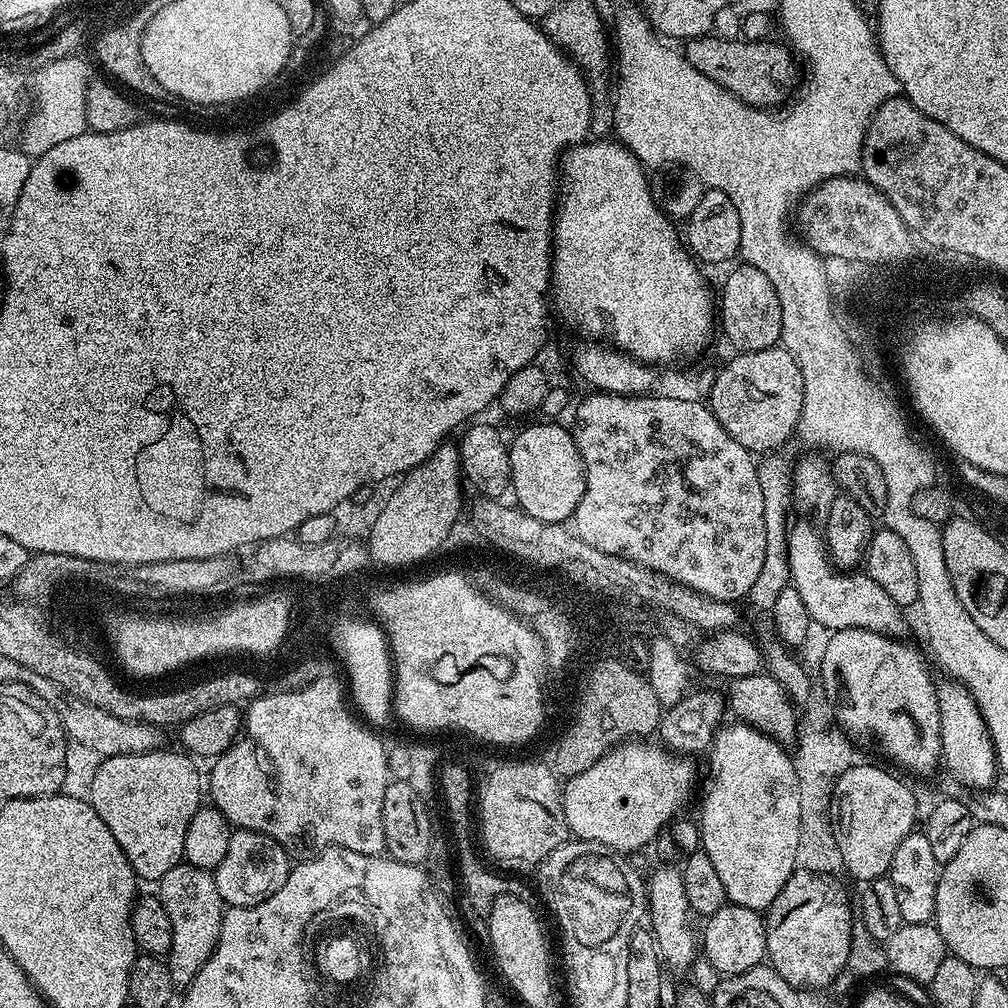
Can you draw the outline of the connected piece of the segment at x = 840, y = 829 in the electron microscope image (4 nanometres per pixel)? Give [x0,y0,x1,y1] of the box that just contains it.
[828,764,917,882]

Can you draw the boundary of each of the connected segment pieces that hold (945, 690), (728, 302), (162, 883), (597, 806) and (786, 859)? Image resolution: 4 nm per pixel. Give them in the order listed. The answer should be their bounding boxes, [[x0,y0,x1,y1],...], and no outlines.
[[936,682,998,790],[718,263,782,353],[158,862,226,986],[563,742,696,854],[700,722,799,913]]

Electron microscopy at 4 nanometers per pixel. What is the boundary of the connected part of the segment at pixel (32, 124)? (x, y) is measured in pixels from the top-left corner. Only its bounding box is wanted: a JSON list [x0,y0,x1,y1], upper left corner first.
[22,62,89,157]

